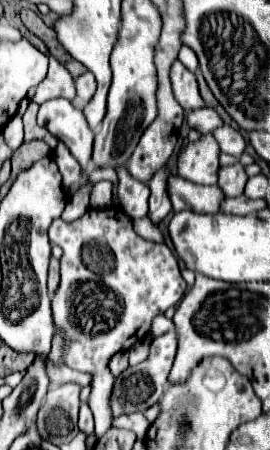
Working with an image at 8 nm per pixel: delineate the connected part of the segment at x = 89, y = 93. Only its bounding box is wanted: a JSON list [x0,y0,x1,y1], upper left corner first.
[76,72,96,104]

